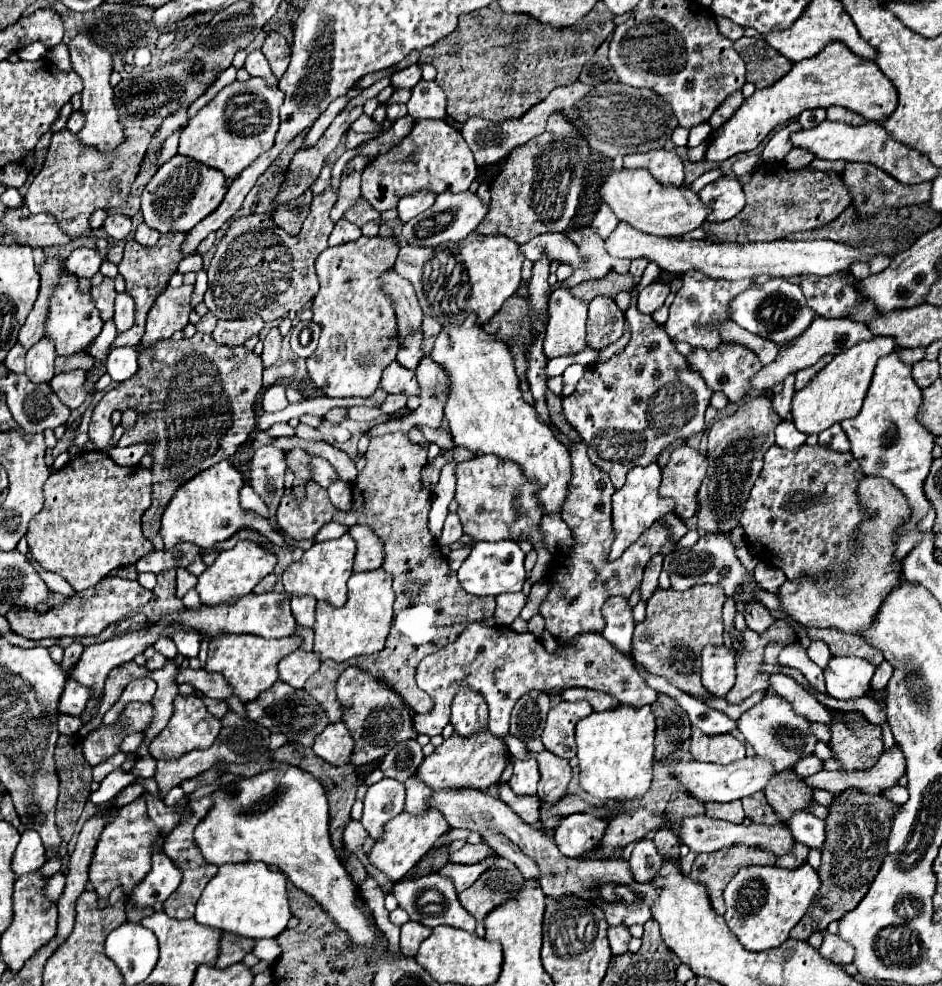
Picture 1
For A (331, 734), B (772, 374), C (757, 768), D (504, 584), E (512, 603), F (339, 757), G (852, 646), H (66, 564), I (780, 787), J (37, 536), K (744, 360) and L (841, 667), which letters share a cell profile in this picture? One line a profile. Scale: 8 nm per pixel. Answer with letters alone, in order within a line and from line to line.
A F
B
C
D
E
G
H J
I
K
L

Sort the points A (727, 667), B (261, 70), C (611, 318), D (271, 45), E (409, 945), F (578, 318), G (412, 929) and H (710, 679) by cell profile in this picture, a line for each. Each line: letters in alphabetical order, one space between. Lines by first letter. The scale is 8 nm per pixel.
A H
B
C
D
E G
F

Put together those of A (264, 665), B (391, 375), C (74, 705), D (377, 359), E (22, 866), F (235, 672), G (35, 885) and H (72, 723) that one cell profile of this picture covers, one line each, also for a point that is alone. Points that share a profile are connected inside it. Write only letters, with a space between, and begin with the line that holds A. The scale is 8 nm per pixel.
A F
B
C
D
E
G
H

